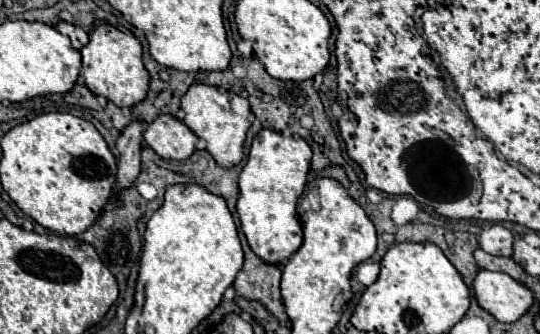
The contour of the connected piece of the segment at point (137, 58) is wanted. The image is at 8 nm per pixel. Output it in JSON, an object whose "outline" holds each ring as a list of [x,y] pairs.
{"outline":[[[98,25],[92,33],[90,33],[90,41],[88,45],[84,45],[82,53],[82,77],[86,87],[94,93],[94,95],[102,95],[108,101],[112,101],[118,107],[132,107],[136,103],[142,103],[146,99],[148,93],[148,71],[142,63],[142,45],[140,41],[132,35],[132,33],[122,33],[112,25]]]}

